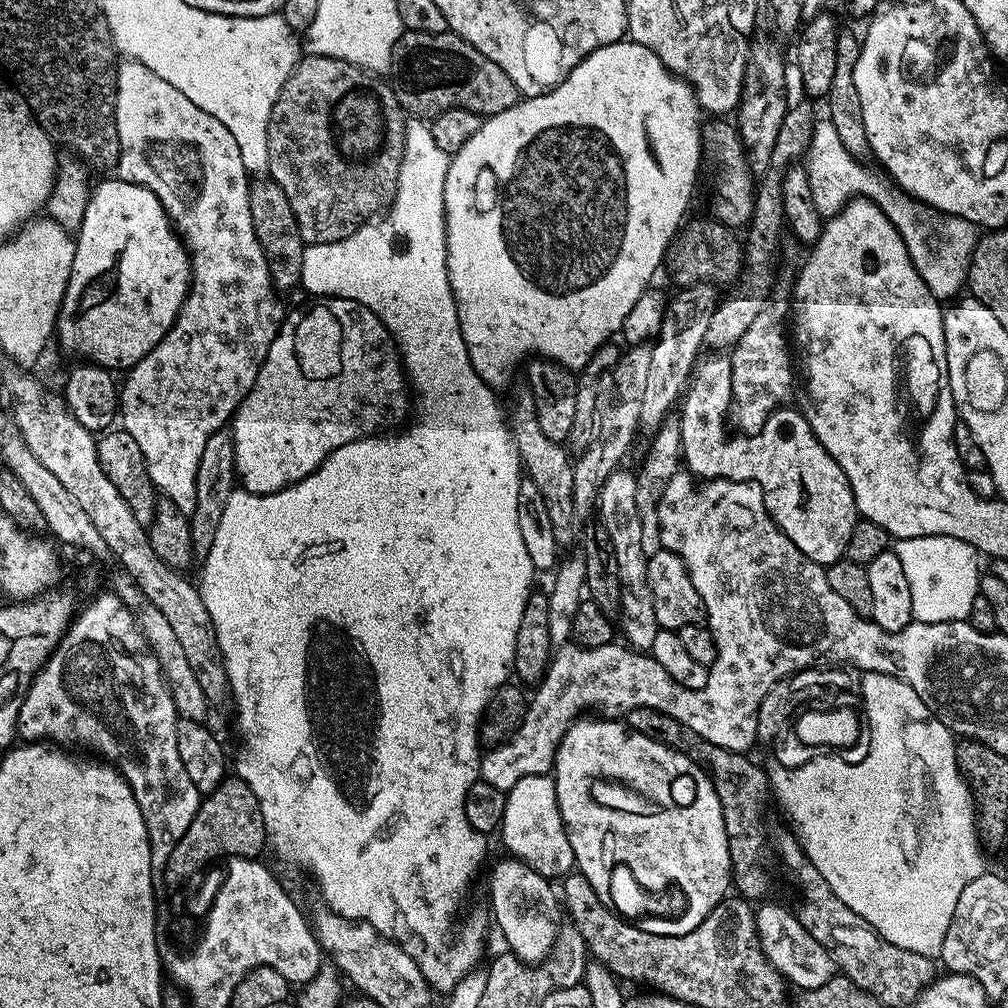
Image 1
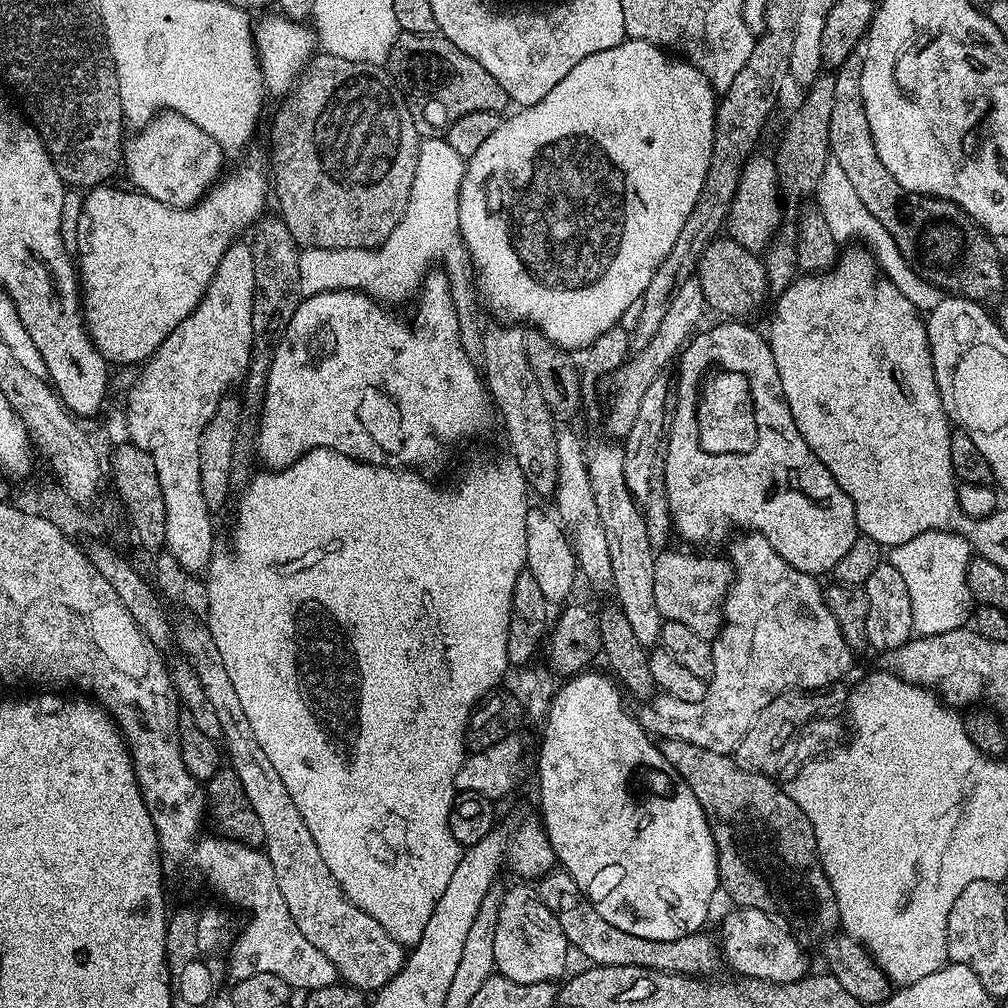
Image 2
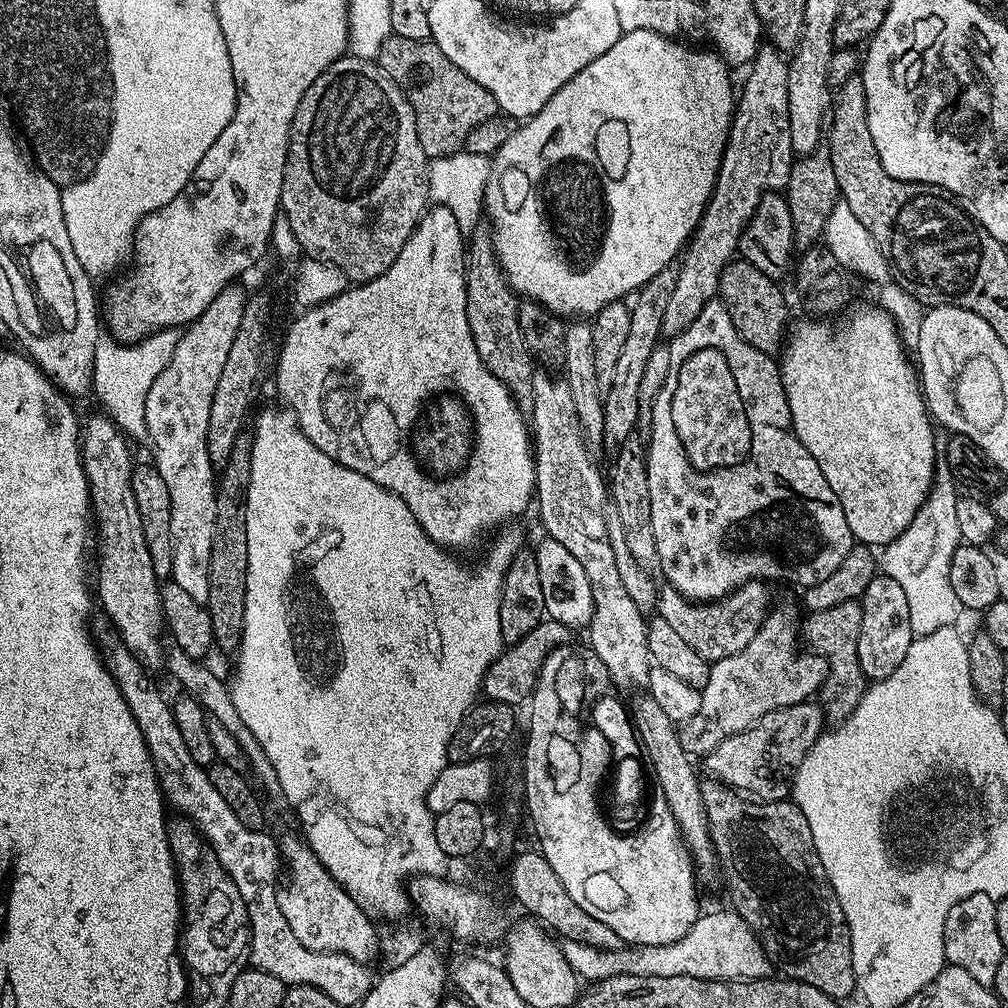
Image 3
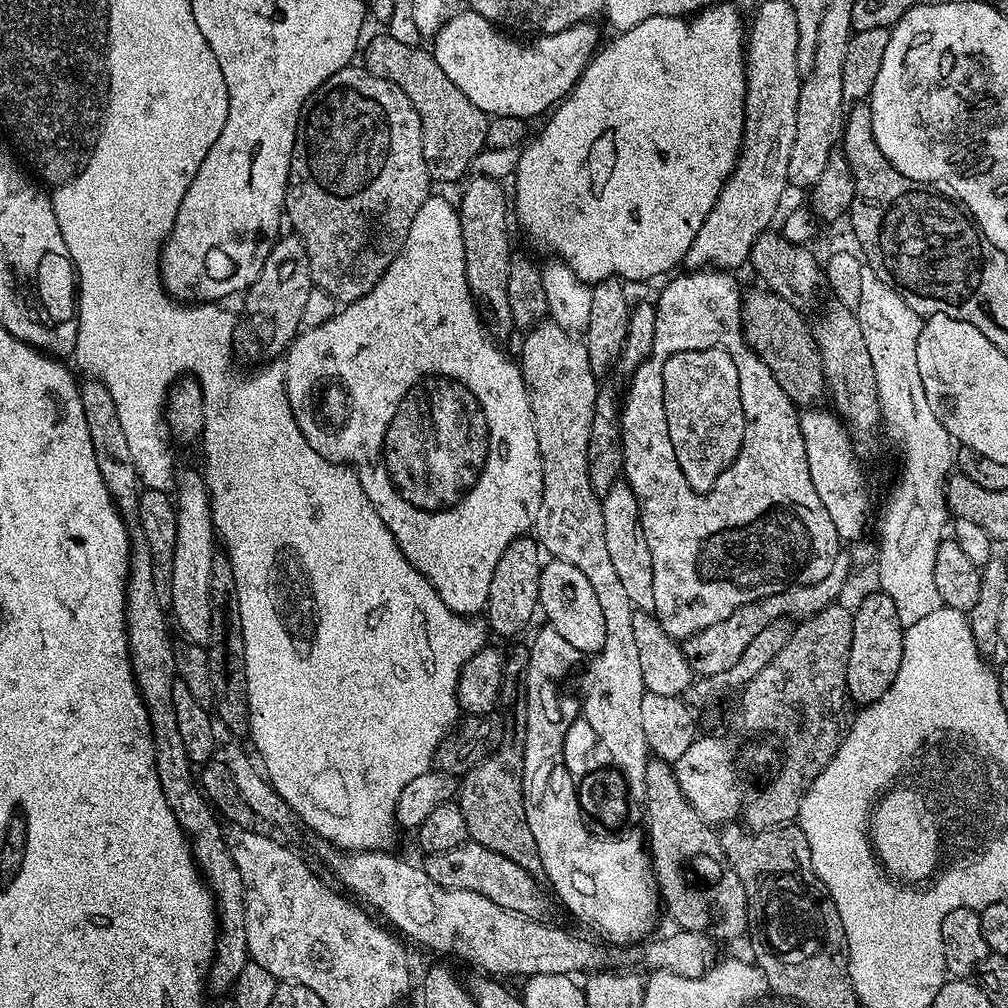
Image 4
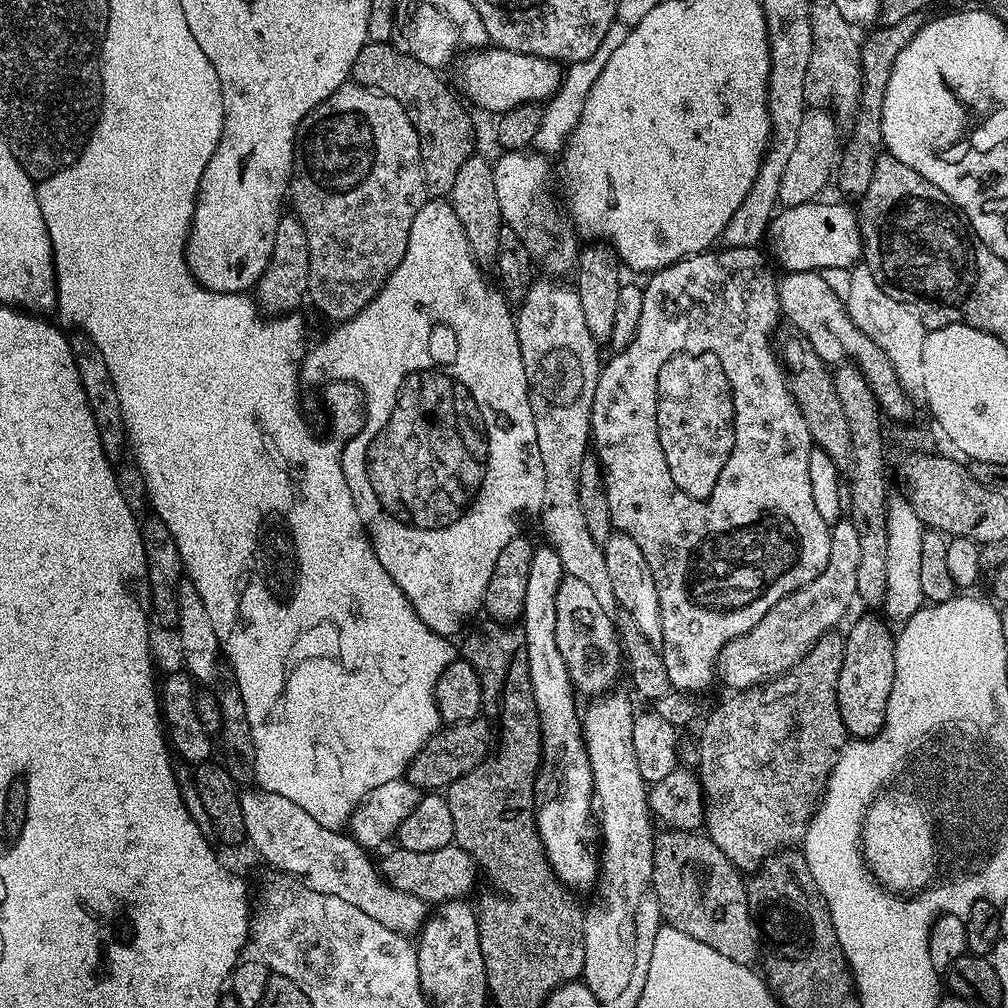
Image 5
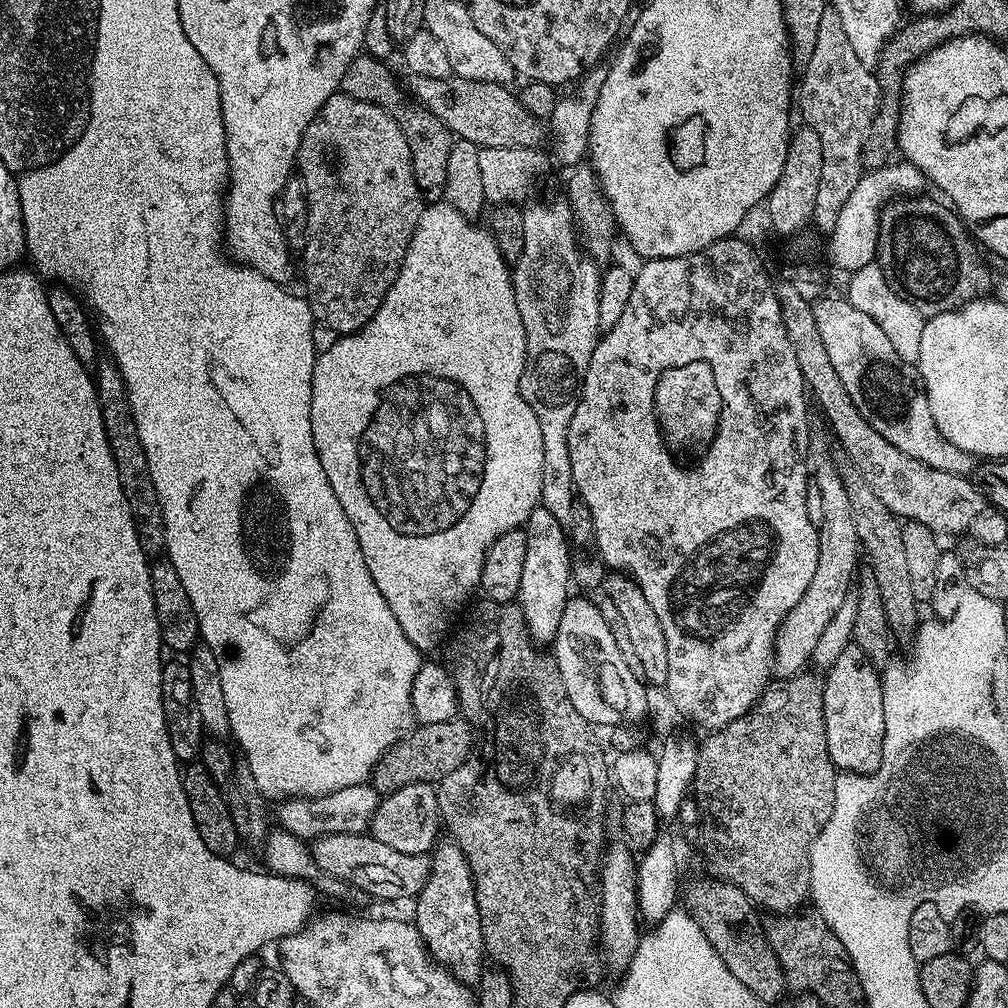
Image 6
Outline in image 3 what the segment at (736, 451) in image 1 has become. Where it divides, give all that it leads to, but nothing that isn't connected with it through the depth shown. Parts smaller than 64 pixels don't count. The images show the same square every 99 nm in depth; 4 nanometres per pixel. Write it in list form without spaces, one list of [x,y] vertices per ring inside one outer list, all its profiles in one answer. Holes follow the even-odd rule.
[[[713,298],[709,304],[702,306],[698,318],[694,318],[694,322],[690,322],[690,326],[686,326],[686,330],[682,330],[678,335],[671,337],[667,343],[668,356],[670,359],[676,360],[675,362],[686,361],[692,356],[700,356],[705,354],[704,352],[710,351],[711,348],[724,355],[724,360],[728,363],[727,375],[734,378],[736,389],[744,403],[746,418],[750,422],[750,434],[752,435],[752,455],[748,459],[736,464],[733,468],[717,468],[714,472],[697,472],[692,467],[692,463],[689,462],[686,450],[674,428],[674,418],[669,401],[664,399],[653,402],[652,433],[646,436],[646,482],[650,484],[650,526],[654,530],[656,564],[658,569],[660,568],[661,574],[668,579],[665,580],[667,587],[672,588],[675,592],[681,592],[687,600],[693,602],[715,602],[724,599],[729,592],[736,591],[741,584],[747,584],[750,580],[761,582],[789,580],[792,584],[801,584],[800,588],[804,590],[814,587],[815,584],[825,582],[826,578],[830,577],[830,574],[842,565],[842,560],[850,554],[854,541],[850,534],[850,525],[846,522],[846,514],[842,514],[842,502],[838,502],[834,490],[830,490],[822,470],[818,470],[818,462],[814,462],[814,458],[810,458],[810,450],[806,450],[806,446],[802,446],[802,442],[794,434],[792,419],[790,418],[790,406],[786,402],[786,390],[782,386],[782,378],[780,377],[779,363],[769,353],[754,350],[754,346],[750,346],[741,338],[738,330],[734,330],[734,322],[728,313],[728,305],[719,298]]]

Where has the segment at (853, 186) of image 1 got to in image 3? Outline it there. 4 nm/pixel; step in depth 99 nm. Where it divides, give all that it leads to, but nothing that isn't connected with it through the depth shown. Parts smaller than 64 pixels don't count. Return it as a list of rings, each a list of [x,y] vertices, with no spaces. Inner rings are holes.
[[[843,198],[837,199],[834,210],[830,210],[830,218],[824,220],[822,244],[827,252],[834,254],[834,258],[838,258],[845,272],[853,277],[861,276],[862,279],[869,280],[872,284],[888,283],[880,288],[879,307],[892,315],[892,320],[896,323],[897,330],[900,331],[900,339],[904,341],[905,345],[915,345],[918,330],[922,330],[925,309],[910,293],[902,290],[899,284],[889,282],[888,263],[882,250],[878,250],[874,238],[870,238],[870,230],[866,230],[866,226],[862,226],[862,222],[854,218],[854,210],[850,210],[850,206]]]

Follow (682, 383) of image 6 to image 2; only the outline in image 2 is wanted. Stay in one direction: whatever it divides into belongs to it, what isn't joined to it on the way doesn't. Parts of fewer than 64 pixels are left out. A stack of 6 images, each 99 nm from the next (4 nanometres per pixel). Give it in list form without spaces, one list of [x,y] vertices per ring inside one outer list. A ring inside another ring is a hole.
[[[737,372],[716,375],[720,376],[714,377],[709,384],[707,381],[698,396],[696,425],[700,431],[700,444],[710,454],[746,454],[754,450],[756,445],[756,419],[752,409],[752,398],[748,394],[748,382]]]

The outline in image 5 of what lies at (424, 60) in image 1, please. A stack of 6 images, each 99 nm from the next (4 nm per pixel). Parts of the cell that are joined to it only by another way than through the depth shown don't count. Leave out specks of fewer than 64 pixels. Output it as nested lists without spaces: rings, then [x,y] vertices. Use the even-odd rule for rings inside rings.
[[[369,42],[364,44],[362,50],[358,50],[358,58],[354,58],[352,63],[351,79],[364,88],[372,88],[383,96],[394,98],[404,107],[414,130],[418,134],[422,174],[424,175],[424,184],[428,187],[429,197],[451,197],[454,190],[454,177],[458,175],[459,167],[474,152],[474,148],[472,148],[472,120],[468,117],[467,110],[460,105],[461,97],[459,95],[456,97],[448,89],[447,82],[440,77],[441,73],[437,69],[423,65],[422,62],[418,62],[418,59],[409,55],[407,51],[399,52],[398,49],[392,47],[391,43],[376,44]]]

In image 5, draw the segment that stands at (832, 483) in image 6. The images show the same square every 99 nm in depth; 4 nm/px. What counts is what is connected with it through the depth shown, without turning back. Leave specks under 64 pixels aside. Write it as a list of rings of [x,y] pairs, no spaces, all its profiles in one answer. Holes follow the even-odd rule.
[[[848,518],[835,521],[831,525],[831,529],[830,558],[826,562],[826,570],[822,570],[822,574],[818,574],[818,578],[814,578],[814,582],[794,590],[786,598],[779,600],[749,632],[726,642],[726,646],[720,652],[720,657],[716,659],[716,671],[719,679],[721,681],[724,679],[728,690],[754,688],[761,682],[767,682],[779,676],[781,672],[788,671],[811,650],[818,638],[837,627],[836,623],[847,614],[852,600],[854,604],[857,599],[856,587],[858,586],[858,530],[854,530],[851,519]]]

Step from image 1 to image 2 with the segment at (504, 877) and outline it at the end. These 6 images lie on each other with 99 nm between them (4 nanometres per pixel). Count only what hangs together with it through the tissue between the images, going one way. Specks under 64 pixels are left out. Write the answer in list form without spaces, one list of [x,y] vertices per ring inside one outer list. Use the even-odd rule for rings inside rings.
[[[516,883],[520,884],[514,885],[512,889],[509,887],[505,891],[504,901],[498,910],[498,922],[494,934],[496,972],[514,982],[522,982],[523,984],[546,984],[559,981],[565,975],[564,967],[568,964],[568,952],[570,953],[566,934],[562,934],[562,926],[558,922],[558,918],[546,906],[546,902],[540,897],[539,891],[535,887],[527,888],[524,885],[527,883]]]

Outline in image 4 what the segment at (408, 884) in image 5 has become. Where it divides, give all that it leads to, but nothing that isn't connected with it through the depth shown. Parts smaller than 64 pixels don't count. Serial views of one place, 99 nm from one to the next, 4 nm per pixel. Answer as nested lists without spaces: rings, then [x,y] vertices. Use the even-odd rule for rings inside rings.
[[[466,842],[460,848],[438,852],[429,855],[427,859],[428,861],[423,861],[422,867],[440,886],[477,891],[490,898],[491,902],[524,916],[540,918],[548,908],[548,896],[540,889],[539,882],[531,876],[533,873],[486,846]]]

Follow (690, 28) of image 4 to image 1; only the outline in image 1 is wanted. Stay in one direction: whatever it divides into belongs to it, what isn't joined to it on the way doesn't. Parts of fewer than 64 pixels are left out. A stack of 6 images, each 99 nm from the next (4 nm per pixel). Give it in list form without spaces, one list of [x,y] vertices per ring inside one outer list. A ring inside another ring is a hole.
[[[625,38],[619,40],[616,44],[610,46],[602,46],[598,50],[594,50],[587,56],[585,60],[578,66],[574,66],[574,70],[570,70],[570,74],[556,88],[544,92],[541,96],[530,96],[522,98],[514,106],[510,106],[510,110],[502,110],[502,114],[494,114],[487,117],[481,123],[478,134],[474,134],[474,138],[470,138],[470,142],[466,142],[466,146],[462,146],[462,150],[451,153],[448,169],[446,170],[446,182],[444,183],[444,217],[446,218],[446,266],[448,267],[448,277],[450,278],[450,290],[454,294],[454,302],[458,310],[458,322],[462,326],[462,338],[468,347],[470,354],[470,362],[474,366],[474,370],[478,374],[478,378],[482,378],[482,382],[486,382],[492,388],[503,390],[512,380],[512,375],[516,372],[516,367],[523,365],[533,354],[545,360],[553,360],[555,364],[560,364],[564,368],[573,370],[584,369],[591,356],[613,339],[615,332],[623,326],[628,320],[628,315],[632,311],[637,311],[638,305],[641,303],[644,291],[653,283],[652,275],[660,268],[660,263],[665,263],[666,253],[669,251],[670,245],[675,241],[678,233],[681,231],[682,225],[685,223],[684,215],[688,212],[688,203],[692,200],[692,191],[696,188],[696,175],[700,172],[700,160],[702,161],[702,109],[700,103],[696,101],[696,96],[692,92],[692,88],[680,76],[675,76],[667,66],[658,58],[658,54],[654,54],[654,50],[646,50],[646,46],[641,44],[633,44],[631,39]]]

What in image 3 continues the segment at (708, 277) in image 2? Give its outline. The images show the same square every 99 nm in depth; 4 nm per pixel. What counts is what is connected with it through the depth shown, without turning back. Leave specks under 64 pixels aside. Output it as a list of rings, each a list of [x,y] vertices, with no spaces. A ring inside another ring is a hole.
[[[743,258],[733,259],[732,263],[722,270],[719,299],[728,305],[734,330],[738,330],[741,338],[750,346],[754,346],[754,350],[776,354],[781,351],[785,343],[785,332],[789,327],[790,319],[788,320],[788,304],[784,301],[784,292],[780,287],[777,281],[762,274],[758,266]]]

